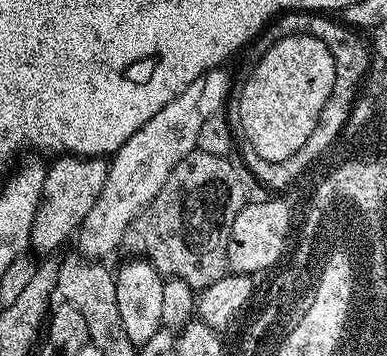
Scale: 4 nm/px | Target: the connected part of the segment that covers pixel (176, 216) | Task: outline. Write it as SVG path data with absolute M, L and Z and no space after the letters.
M193 151L187 157L183 157L183 161L179 161L179 165L175 165L175 169L171 169L171 177L167 177L167 181L163 185L163 189L159 189L159 193L155 193L155 197L145 206L145 208L140 211L135 217L135 221L131 221L131 225L127 229L127 233L125 234L125 241L123 244L124 250L129 250L128 253L133 257L140 257L150 263L153 264L154 267L157 268L158 271L161 272L162 276L172 277L174 279L182 279L183 281L187 281L187 285L191 285L194 289L200 289L206 287L207 285L215 285L215 281L219 281L222 279L224 275L227 273L227 260L225 254L227 253L227 245L229 244L229 238L231 237L231 225L235 225L235 219L233 215L239 217L239 213L244 209L241 205L241 179L237 179L237 163L234 162L232 158L226 157L224 155L212 155L211 153L203 153L202 151Z

